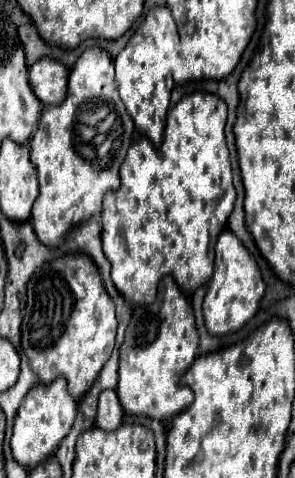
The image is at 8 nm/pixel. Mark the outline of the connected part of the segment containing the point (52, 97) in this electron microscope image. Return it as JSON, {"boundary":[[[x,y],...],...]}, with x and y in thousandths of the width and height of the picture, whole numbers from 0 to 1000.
{"boundary":[[[169,119],[129,123],[102,140],[102,182],[142,220],[203,220],[224,199],[231,144]]]}

